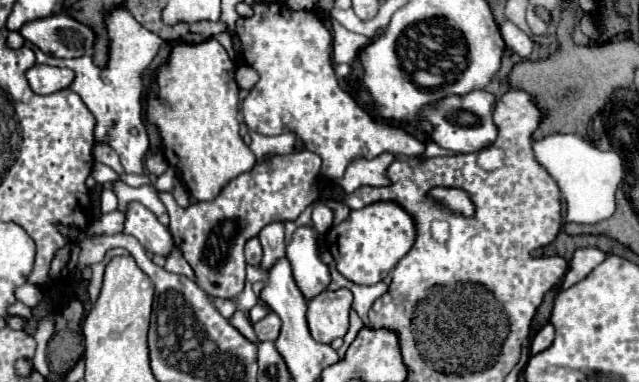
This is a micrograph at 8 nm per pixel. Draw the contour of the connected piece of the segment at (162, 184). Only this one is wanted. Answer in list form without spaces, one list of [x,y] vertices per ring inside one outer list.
[[[168,168],[168,170],[156,180],[156,188],[170,192],[178,182],[180,182],[180,180],[178,180],[178,172],[176,172],[174,168]]]

